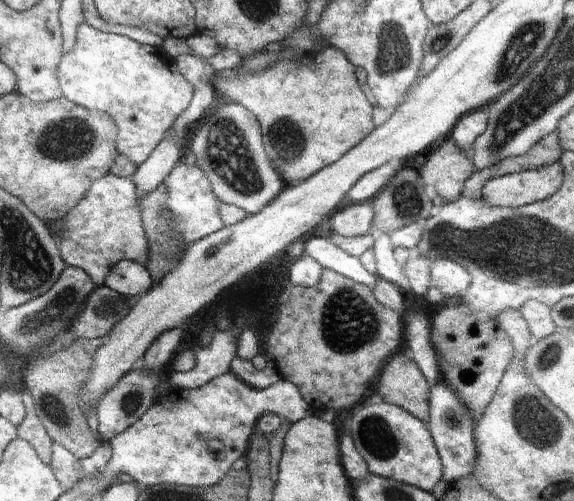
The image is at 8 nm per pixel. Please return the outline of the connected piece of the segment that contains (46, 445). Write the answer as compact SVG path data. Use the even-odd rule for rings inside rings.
M26 391L20 393L20 398L24 404L26 415L20 425L17 426L17 437L26 440L36 455L46 465L50 465L52 461L52 444L53 441L46 433L40 418L36 415L32 396Z

